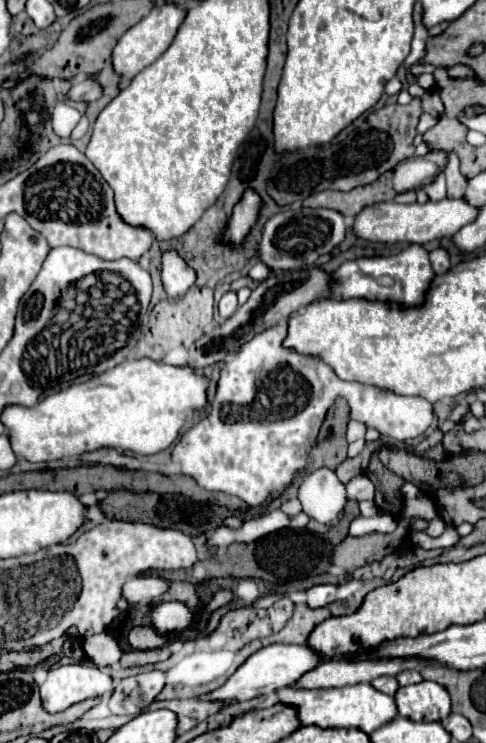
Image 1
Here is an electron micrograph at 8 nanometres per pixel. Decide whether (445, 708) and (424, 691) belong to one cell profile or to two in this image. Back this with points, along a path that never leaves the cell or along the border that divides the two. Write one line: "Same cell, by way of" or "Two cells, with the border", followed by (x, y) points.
Same cell, by way of (433, 690), (429, 686)

